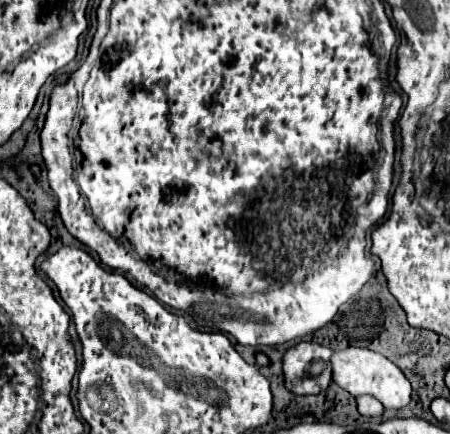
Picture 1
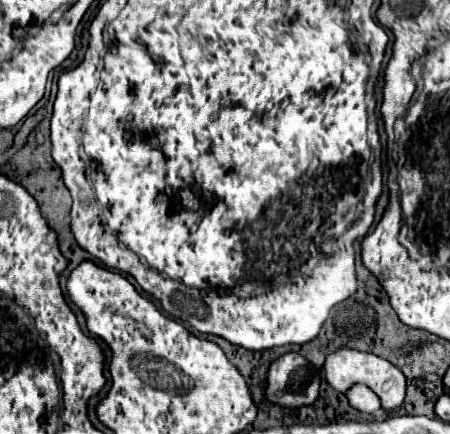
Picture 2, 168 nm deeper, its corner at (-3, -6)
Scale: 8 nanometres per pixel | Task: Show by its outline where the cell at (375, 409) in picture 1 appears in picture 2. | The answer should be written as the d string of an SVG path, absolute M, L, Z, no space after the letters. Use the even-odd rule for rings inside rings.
M358 385L358 387L352 387L348 393L346 393L350 405L362 413L374 413L380 409L380 399L374 391L370 391L368 387L364 385Z

